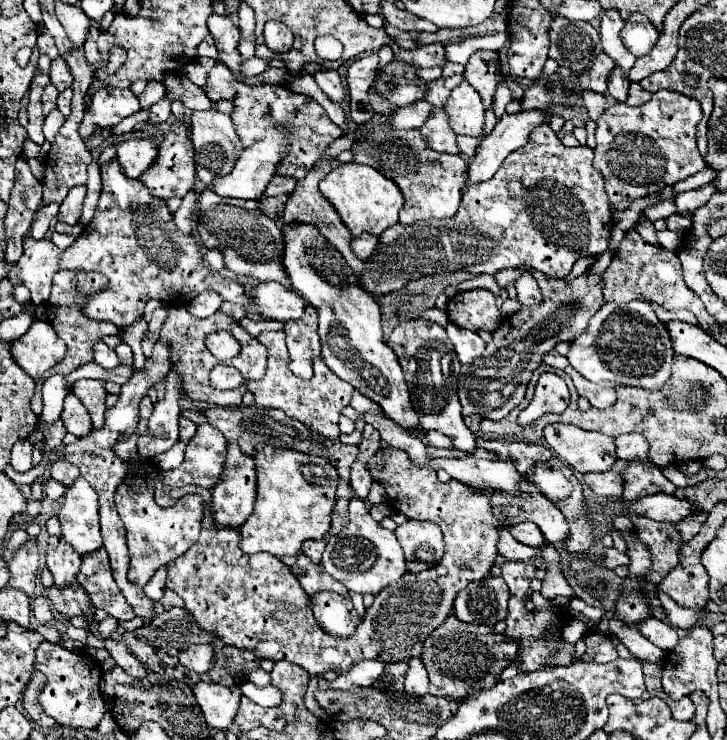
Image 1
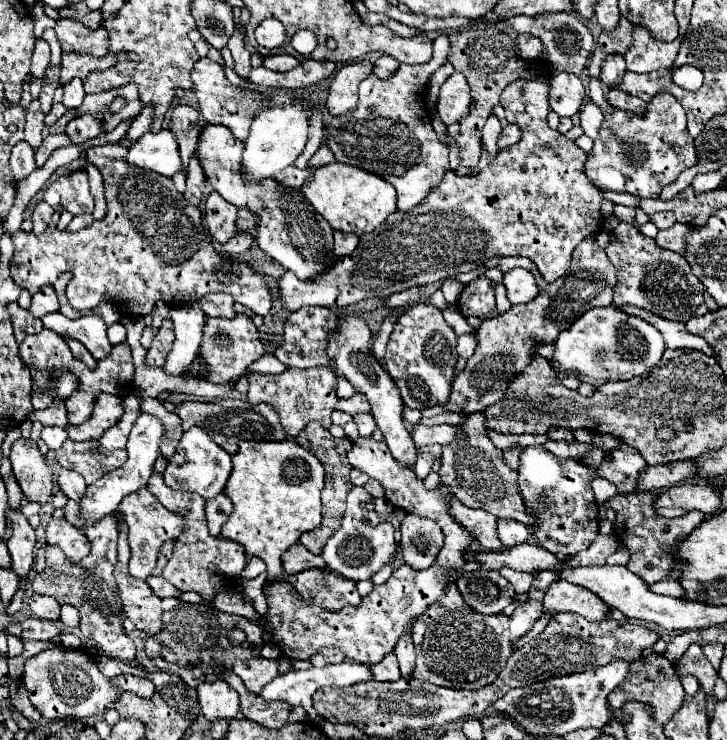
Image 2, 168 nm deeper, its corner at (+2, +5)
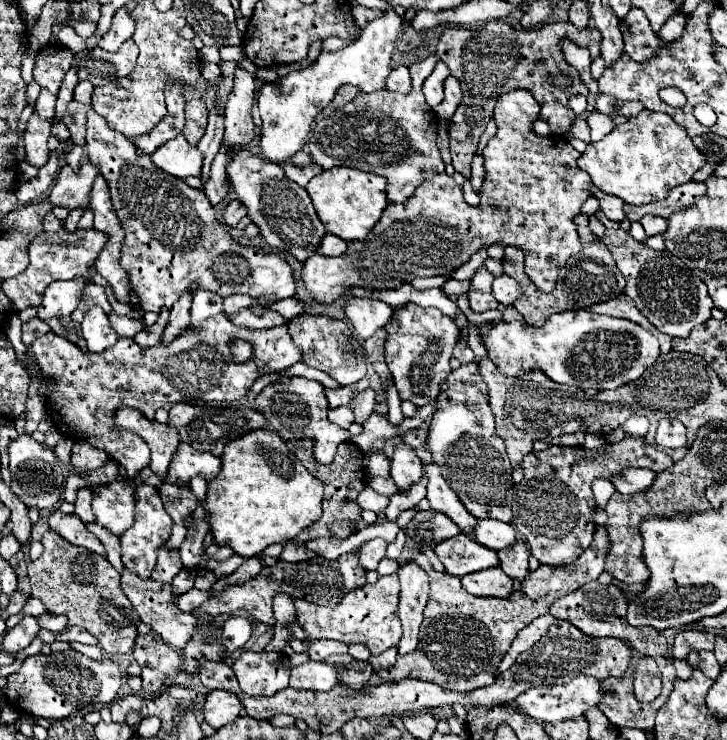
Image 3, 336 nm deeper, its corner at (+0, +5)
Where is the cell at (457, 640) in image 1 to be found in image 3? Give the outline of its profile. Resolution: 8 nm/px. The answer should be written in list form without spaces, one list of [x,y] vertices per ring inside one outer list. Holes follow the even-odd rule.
[[[597,527],[593,543],[585,549],[585,553],[577,561],[563,567],[539,565],[537,571],[531,571],[527,575],[521,584],[521,589],[513,591],[505,599],[473,597],[463,589],[459,577],[447,577],[445,573],[435,571],[431,567],[431,561],[423,553],[409,551],[409,555],[403,555],[399,559],[399,565],[415,563],[427,569],[431,583],[431,597],[425,607],[425,619],[419,631],[419,645],[413,653],[399,655],[395,665],[387,669],[379,669],[377,675],[383,681],[403,681],[403,679],[429,681],[451,691],[473,691],[495,683],[495,669],[503,659],[503,655],[507,653],[515,635],[523,627],[527,627],[533,619],[549,613],[553,601],[597,579],[603,573],[603,559],[607,557],[607,545],[609,541],[605,527]]]

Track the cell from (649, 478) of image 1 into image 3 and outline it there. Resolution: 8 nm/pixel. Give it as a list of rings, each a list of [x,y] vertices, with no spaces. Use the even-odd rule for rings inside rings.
[[[627,435],[623,441],[619,443],[605,443],[599,449],[585,449],[585,447],[561,447],[561,445],[549,445],[545,451],[539,453],[529,453],[527,457],[523,457],[523,481],[515,487],[515,495],[513,495],[513,525],[515,529],[527,539],[531,555],[545,563],[545,565],[571,565],[593,541],[593,533],[595,533],[595,501],[591,497],[591,483],[597,477],[609,479],[613,473],[621,473],[627,467],[645,467],[651,469],[655,473],[667,471],[675,461],[667,455],[657,451],[655,447],[647,445],[647,441],[643,437],[633,437]]]

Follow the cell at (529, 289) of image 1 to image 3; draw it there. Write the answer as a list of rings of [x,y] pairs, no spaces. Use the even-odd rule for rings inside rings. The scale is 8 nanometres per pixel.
[[[509,275],[495,277],[495,281],[493,281],[493,297],[501,305],[513,305],[513,301],[519,297],[519,283]]]

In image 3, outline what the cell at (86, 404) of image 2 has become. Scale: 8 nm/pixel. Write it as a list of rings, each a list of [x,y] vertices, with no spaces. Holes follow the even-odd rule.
[[[223,313],[209,317],[199,327],[189,327],[171,345],[159,343],[149,349],[139,349],[133,339],[119,339],[103,353],[83,353],[71,341],[55,333],[45,333],[33,341],[31,349],[39,349],[37,363],[55,381],[45,405],[57,431],[69,439],[83,439],[103,449],[127,469],[129,477],[139,475],[149,465],[149,447],[137,433],[115,427],[113,419],[117,409],[131,407],[141,411],[145,419],[155,421],[155,411],[169,403],[235,401],[249,393],[261,373],[277,373],[301,361],[301,351],[293,345],[287,325],[251,331],[233,325]],[[237,339],[251,343],[253,357],[249,361],[233,361],[231,343]]]

